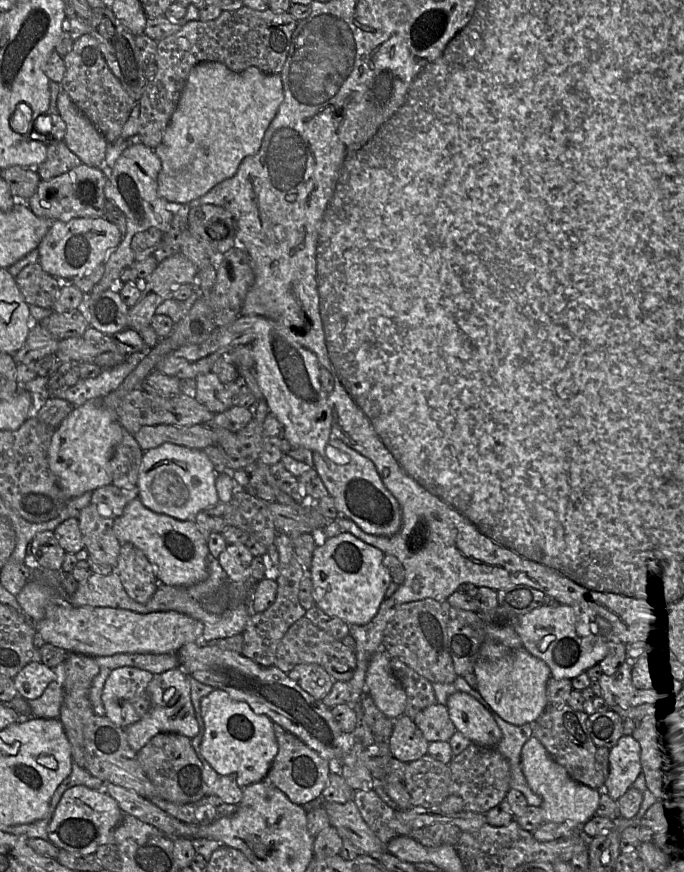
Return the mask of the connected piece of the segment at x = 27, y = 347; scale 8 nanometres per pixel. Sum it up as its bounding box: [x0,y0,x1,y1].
[13,323,59,364]

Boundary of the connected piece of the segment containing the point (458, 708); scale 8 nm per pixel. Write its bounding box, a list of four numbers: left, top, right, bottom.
[446,691,502,747]

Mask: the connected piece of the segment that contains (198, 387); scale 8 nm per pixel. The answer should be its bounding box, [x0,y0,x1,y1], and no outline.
[193,371,232,414]

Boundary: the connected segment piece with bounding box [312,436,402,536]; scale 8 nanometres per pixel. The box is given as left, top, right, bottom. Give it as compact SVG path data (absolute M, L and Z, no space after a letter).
M331 436L322 452L312 452L313 468L333 498L339 515L354 521L364 532L378 536L393 536L401 528L399 502L383 484L372 461Z

